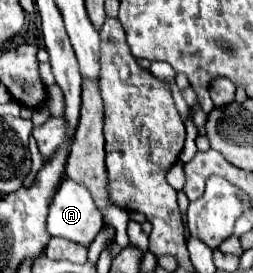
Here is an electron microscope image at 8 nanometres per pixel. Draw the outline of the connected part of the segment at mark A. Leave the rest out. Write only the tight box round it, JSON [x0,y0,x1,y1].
[50,178,104,246]

